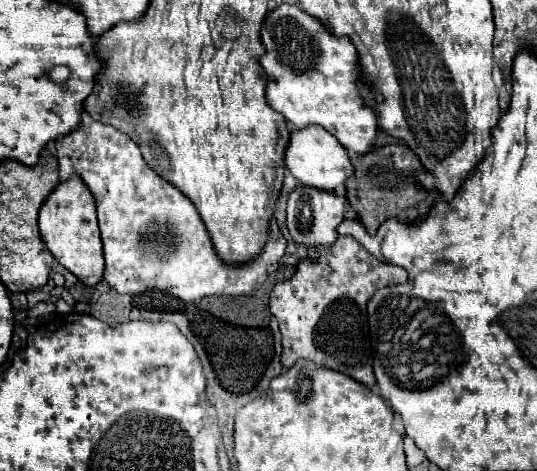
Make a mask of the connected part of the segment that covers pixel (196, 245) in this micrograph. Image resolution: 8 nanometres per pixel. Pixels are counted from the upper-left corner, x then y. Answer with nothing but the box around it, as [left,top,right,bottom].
[55,115,287,301]

